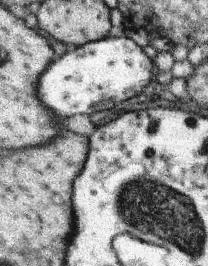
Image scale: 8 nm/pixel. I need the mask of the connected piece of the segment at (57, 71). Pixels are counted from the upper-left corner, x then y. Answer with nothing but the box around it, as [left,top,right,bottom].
[40,34,156,118]

